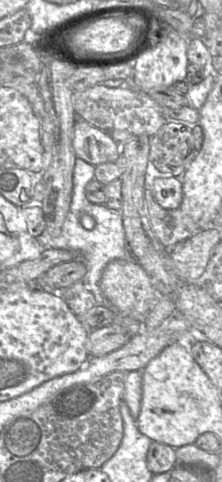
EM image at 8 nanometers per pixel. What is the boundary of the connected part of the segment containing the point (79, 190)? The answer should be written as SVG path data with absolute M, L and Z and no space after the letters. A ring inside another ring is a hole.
M77 158L73 173L73 196L71 201L70 211L62 226L61 234L57 237L47 236L41 241L45 248L65 249L80 253L83 257L83 262L87 266L87 274L83 283L93 293L96 305L104 306L118 313L117 309L105 296L101 280L104 269L113 260L117 259L132 259L132 255L128 249L125 237L122 215L120 211L113 211L104 204L94 204L86 197L86 186L94 179L95 166ZM89 214L95 220L95 227L92 230L85 229L80 223L80 215Z

